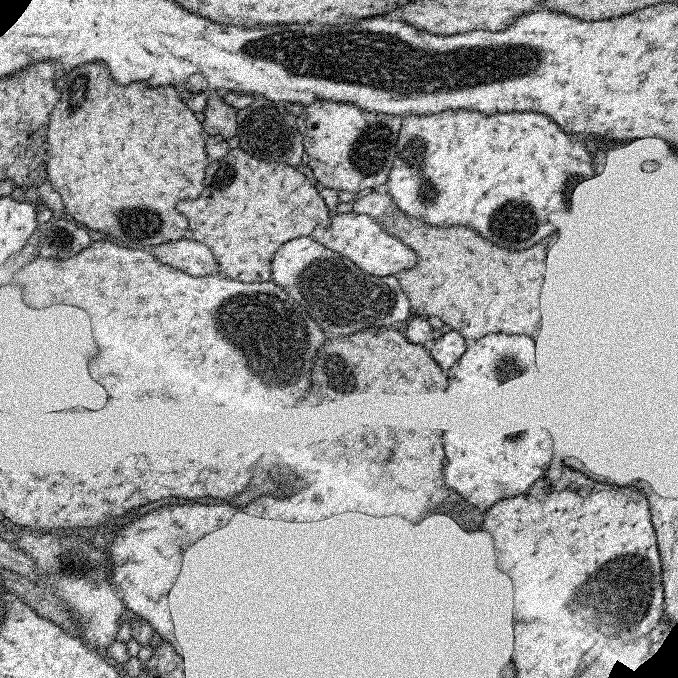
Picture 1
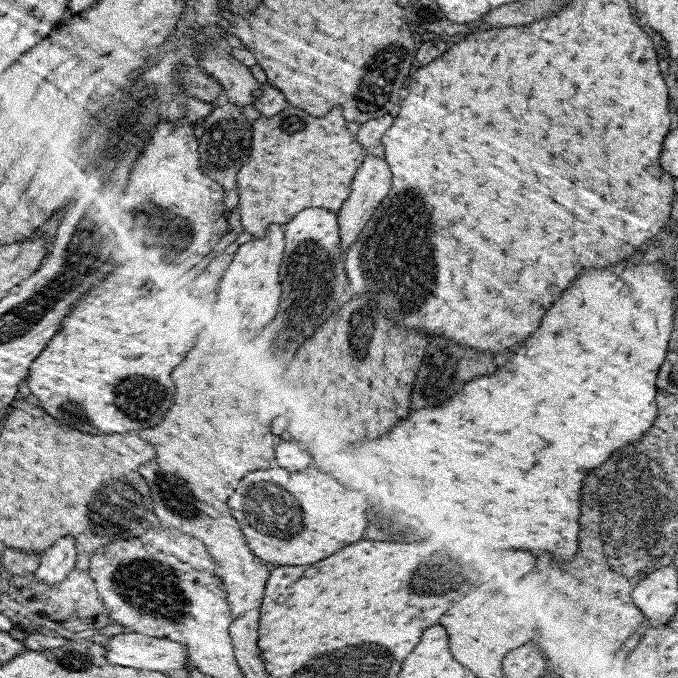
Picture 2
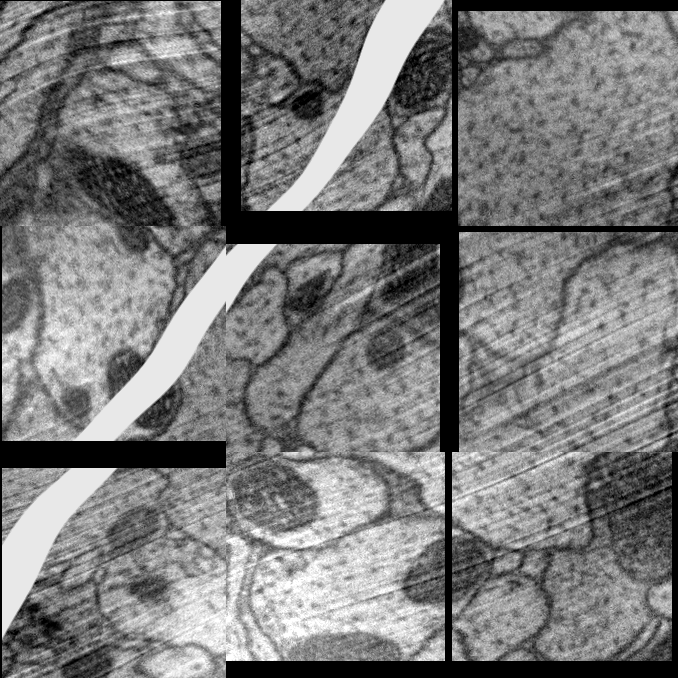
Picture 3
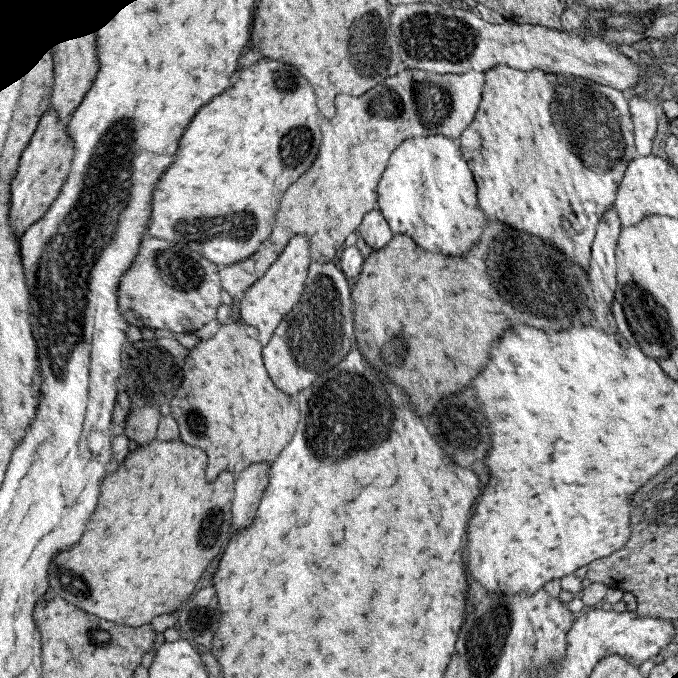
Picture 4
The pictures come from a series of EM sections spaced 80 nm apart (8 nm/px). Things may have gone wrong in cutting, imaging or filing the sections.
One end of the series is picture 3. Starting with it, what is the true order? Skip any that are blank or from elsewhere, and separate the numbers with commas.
3, 2, 1, 4

